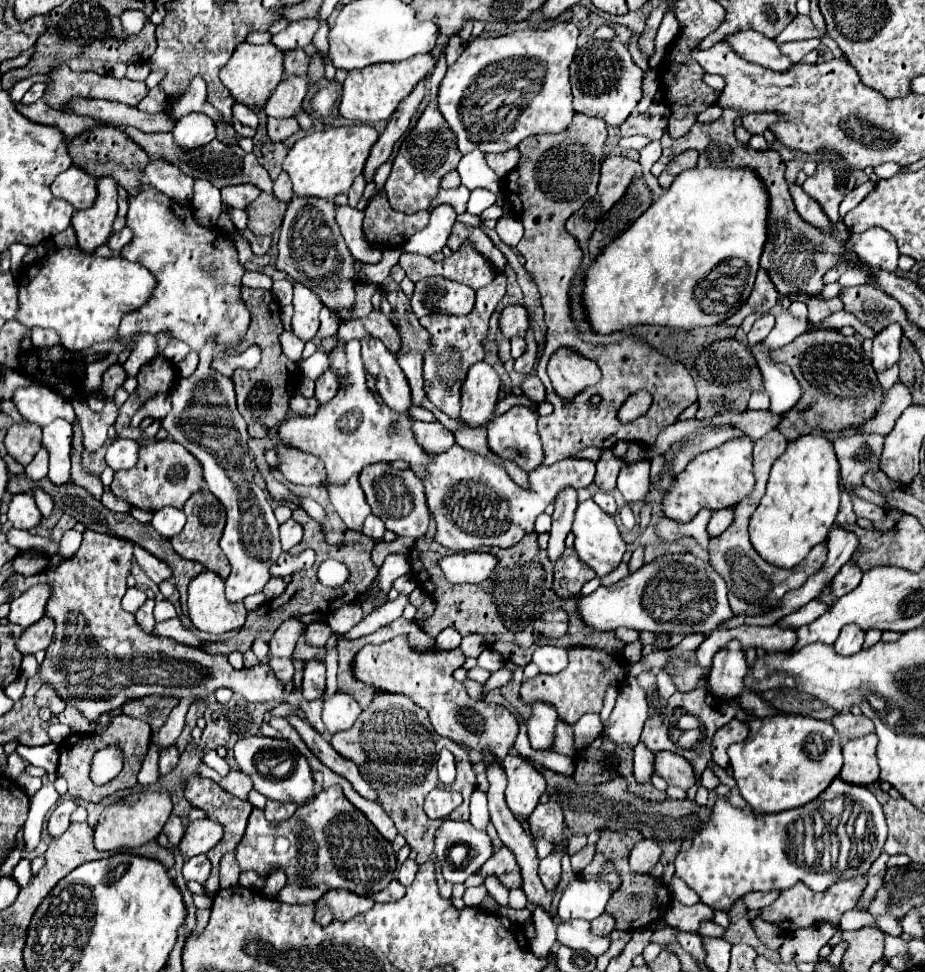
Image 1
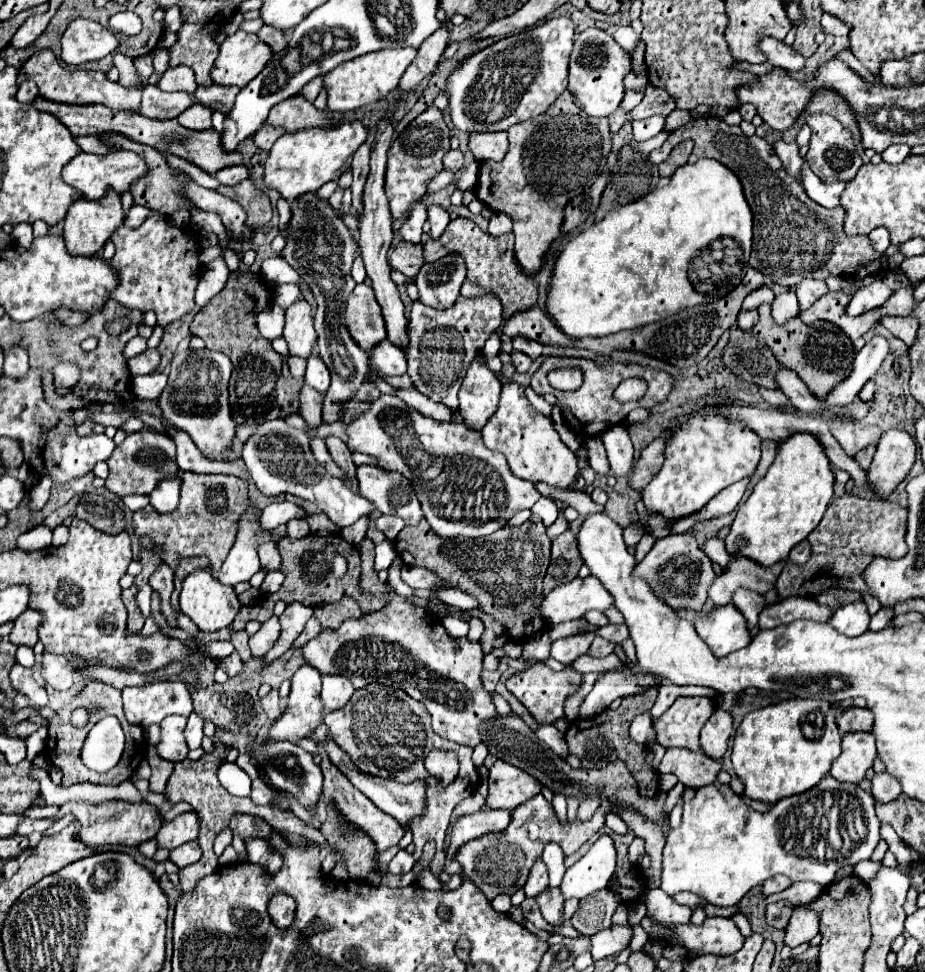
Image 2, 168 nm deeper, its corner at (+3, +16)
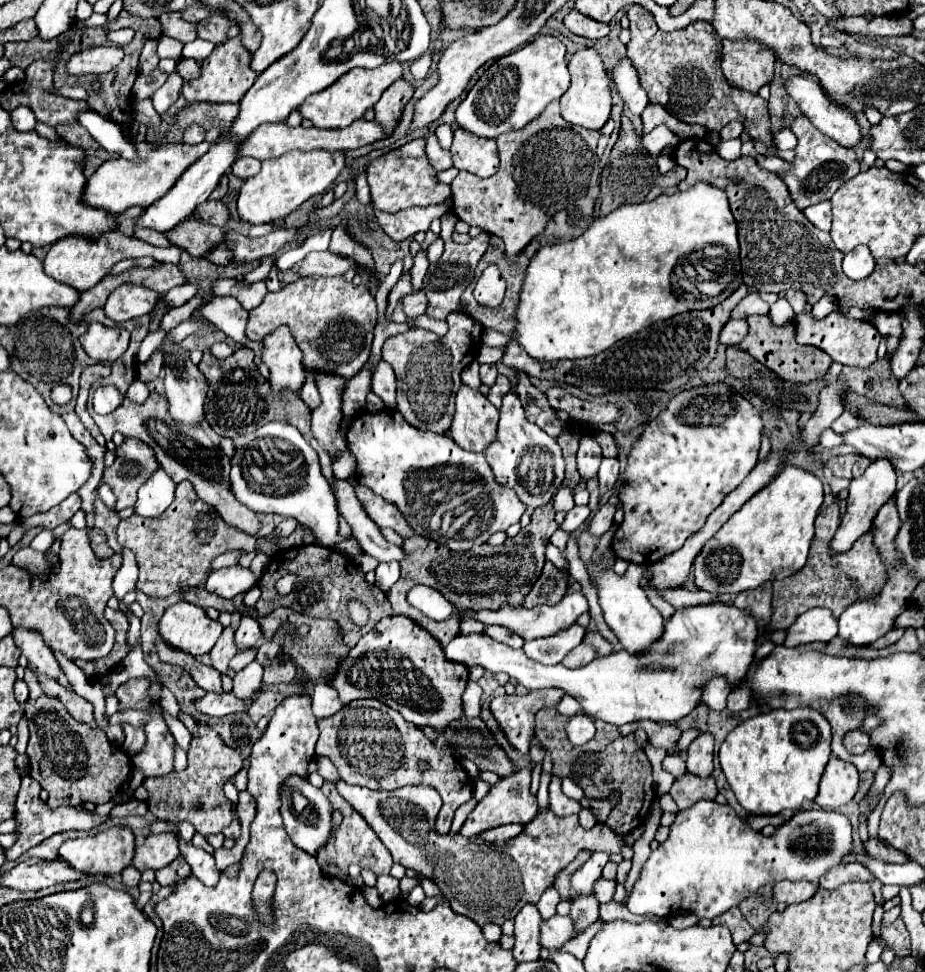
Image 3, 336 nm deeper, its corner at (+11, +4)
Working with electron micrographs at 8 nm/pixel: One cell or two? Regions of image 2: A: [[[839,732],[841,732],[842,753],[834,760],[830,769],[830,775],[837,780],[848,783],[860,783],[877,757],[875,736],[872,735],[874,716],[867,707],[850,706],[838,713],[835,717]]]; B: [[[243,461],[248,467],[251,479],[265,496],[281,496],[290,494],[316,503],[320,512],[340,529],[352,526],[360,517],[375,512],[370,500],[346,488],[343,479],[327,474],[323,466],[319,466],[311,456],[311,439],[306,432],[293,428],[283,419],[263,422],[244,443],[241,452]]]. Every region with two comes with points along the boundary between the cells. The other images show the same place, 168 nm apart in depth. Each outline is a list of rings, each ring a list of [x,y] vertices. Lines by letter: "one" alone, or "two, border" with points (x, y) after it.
A: two, border (871, 731), (846, 731), (841, 735)
B: one

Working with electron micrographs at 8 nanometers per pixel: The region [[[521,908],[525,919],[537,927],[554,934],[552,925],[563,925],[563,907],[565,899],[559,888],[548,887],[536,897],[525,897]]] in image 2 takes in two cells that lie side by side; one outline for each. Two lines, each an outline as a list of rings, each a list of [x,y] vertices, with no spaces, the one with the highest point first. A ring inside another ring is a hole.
[[[548,887],[546,890],[536,895],[539,909],[545,921],[550,925],[563,925],[563,907],[565,899],[560,893],[559,888]]]
[[[525,897],[524,899],[520,905],[525,919],[533,923],[537,929],[554,934],[555,932],[552,930],[552,925],[548,924],[545,918],[543,918],[535,897]]]

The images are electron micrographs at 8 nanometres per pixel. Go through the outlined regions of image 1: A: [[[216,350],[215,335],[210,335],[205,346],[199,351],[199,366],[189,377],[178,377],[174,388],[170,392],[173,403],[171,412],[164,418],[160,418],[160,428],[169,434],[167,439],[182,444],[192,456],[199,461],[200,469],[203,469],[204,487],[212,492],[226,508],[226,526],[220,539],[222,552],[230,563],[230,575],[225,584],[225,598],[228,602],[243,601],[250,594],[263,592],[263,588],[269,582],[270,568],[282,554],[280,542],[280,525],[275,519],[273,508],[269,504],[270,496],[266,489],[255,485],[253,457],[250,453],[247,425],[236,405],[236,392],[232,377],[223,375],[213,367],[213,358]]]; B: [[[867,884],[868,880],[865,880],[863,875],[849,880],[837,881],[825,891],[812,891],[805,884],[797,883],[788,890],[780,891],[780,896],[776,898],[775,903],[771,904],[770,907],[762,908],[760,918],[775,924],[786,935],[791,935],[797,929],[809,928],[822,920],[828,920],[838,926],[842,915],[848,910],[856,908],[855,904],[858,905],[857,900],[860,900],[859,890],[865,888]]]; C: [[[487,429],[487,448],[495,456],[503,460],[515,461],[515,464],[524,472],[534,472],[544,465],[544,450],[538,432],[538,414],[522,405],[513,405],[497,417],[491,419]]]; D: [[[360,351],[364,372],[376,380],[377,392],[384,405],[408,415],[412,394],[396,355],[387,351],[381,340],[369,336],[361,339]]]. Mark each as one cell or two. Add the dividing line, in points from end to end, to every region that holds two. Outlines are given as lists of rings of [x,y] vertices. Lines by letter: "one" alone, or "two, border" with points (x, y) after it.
A: one
B: one
C: one
D: one

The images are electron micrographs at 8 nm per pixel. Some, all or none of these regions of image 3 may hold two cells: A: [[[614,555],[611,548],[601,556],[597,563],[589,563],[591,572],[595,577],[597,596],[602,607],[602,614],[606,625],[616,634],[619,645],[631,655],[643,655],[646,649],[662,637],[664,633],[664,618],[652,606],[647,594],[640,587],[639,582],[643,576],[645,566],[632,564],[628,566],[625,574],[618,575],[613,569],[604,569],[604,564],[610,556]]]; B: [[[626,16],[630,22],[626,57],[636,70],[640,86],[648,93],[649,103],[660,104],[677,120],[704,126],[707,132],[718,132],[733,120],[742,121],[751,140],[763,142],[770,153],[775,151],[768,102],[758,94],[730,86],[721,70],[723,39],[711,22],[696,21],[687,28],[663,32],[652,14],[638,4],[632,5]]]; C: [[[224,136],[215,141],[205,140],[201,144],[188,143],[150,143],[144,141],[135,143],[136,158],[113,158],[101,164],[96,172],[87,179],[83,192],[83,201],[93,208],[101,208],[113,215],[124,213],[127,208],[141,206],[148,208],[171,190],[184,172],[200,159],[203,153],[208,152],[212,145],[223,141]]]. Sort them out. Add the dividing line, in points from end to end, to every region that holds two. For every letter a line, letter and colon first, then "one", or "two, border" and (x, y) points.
A: one
B: one
C: one

